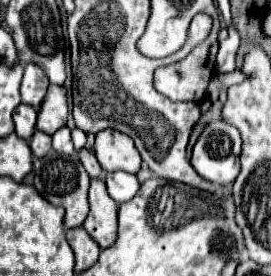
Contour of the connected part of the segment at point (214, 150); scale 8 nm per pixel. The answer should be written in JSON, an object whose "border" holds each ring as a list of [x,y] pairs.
{"border":[[[222,119],[208,123],[192,149],[190,163],[194,171],[210,183],[234,183],[240,173],[238,129]]]}

